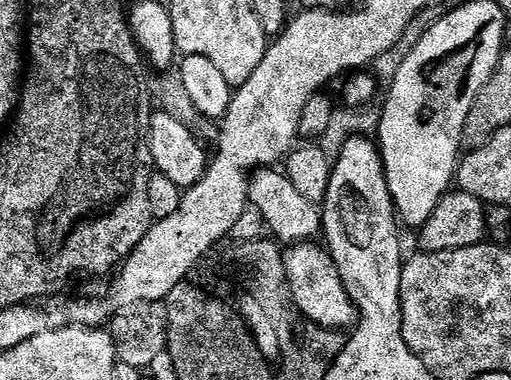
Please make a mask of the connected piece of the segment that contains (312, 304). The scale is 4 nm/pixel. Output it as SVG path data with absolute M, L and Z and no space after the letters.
M302 241L283 250L286 283L290 287L292 301L296 310L315 325L337 331L351 330L358 320L356 304L350 299L342 283L342 275L338 275L338 267L327 248L317 245L312 241Z

